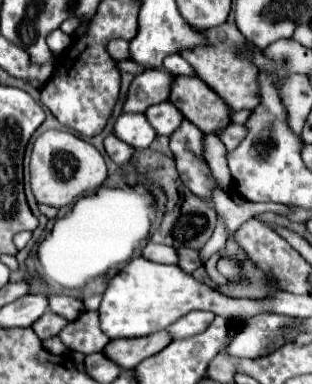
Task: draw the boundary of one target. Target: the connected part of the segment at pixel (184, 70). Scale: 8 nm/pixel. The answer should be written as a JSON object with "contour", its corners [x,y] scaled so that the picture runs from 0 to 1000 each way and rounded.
{"contour":[[[532,143],[526,154],[526,180],[545,185],[551,195],[628,195],[615,174],[577,148],[577,143]]]}

